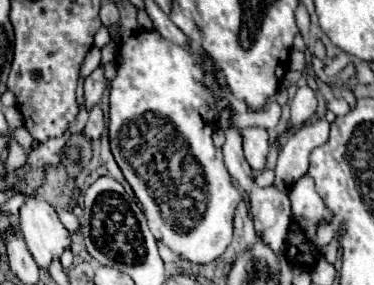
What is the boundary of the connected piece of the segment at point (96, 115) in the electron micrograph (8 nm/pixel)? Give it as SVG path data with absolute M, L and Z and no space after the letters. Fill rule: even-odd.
M93 106L89 112L89 124L85 126L85 134L89 134L91 138L99 138L106 128L103 111L99 106Z

